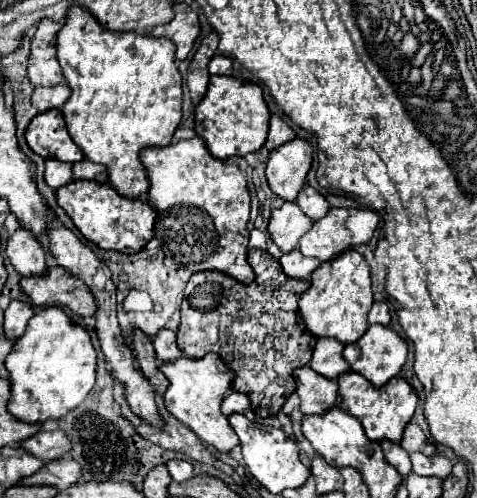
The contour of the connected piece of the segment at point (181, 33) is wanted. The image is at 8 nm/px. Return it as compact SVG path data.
M175 4L173 22L155 28L153 36L171 38L177 44L177 60L185 60L199 32L201 32L201 24L197 12L189 4Z

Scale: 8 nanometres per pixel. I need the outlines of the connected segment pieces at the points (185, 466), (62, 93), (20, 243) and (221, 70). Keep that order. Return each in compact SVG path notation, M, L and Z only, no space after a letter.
M171 460L171 462L167 462L167 468L169 468L169 474L171 474L171 478L175 480L175 482L185 482L187 478L191 478L191 476L195 476L195 472L193 472L193 464L189 464L189 462L185 462L185 460Z
M59 84L59 86L51 86L51 88L35 88L33 96L31 96L31 104L39 110L53 110L53 108L61 108L63 102L69 98L71 88L67 84Z
M17 228L7 242L5 254L21 276L41 276L47 272L47 252L39 240L25 228Z
M217 54L211 62L209 62L209 72L211 74L231 74L233 72L233 62L227 56Z

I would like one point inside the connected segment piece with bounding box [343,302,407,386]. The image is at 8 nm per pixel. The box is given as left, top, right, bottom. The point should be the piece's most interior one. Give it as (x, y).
(380, 353)

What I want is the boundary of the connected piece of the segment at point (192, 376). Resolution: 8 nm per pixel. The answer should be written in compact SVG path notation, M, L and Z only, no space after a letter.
M209 352L207 356L197 360L181 356L175 362L161 364L159 370L169 380L169 388L163 396L165 406L179 422L189 426L203 442L211 444L219 452L231 452L235 446L239 446L239 438L231 430L227 416L221 414L221 402L225 398L225 392L231 390L231 382L235 376L217 354Z

